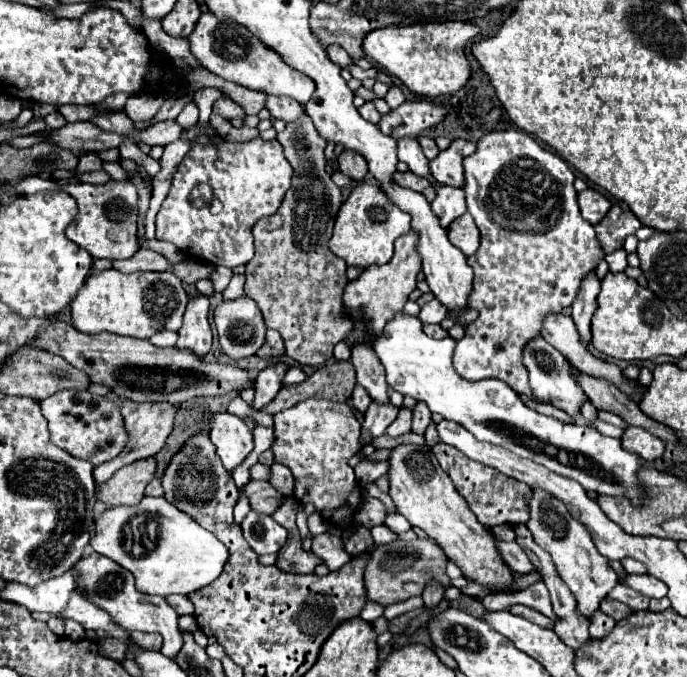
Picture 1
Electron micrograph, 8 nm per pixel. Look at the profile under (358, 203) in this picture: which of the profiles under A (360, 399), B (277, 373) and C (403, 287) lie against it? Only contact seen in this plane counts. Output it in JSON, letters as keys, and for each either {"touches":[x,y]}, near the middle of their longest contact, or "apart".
{"A":"apart","B":"apart","C":{"touches":[392,253]}}

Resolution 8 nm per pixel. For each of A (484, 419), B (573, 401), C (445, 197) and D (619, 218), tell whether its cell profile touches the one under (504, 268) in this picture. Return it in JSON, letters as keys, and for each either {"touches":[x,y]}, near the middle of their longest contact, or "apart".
{"A":{"touches":[480,379]},"B":{"touches":[526,369]},"C":{"touches":[465,199]},"D":{"touches":[597,240]}}

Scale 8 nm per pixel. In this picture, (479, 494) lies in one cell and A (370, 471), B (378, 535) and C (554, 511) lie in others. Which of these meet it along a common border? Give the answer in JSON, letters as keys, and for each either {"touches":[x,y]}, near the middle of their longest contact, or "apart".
{"A":"apart","B":"apart","C":{"touches":[528,505]}}

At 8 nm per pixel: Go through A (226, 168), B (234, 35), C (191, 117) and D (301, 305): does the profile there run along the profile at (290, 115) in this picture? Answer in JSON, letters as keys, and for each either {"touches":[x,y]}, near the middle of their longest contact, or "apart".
{"A":"apart","B":{"touches":[287,97]},"C":"apart","D":{"touches":[296,119]}}

